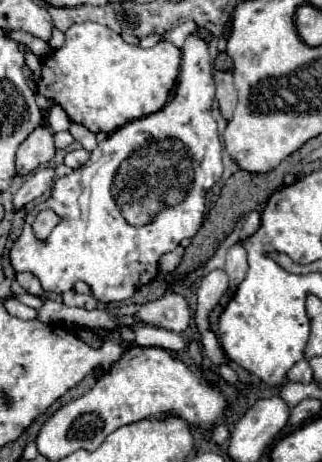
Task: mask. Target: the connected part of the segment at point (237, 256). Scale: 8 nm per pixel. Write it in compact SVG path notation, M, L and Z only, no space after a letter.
M236 243L228 249L228 255L226 255L226 273L230 277L230 289L228 289L230 295L236 291L236 285L246 277L246 271L248 271L246 249L242 247L242 243Z

